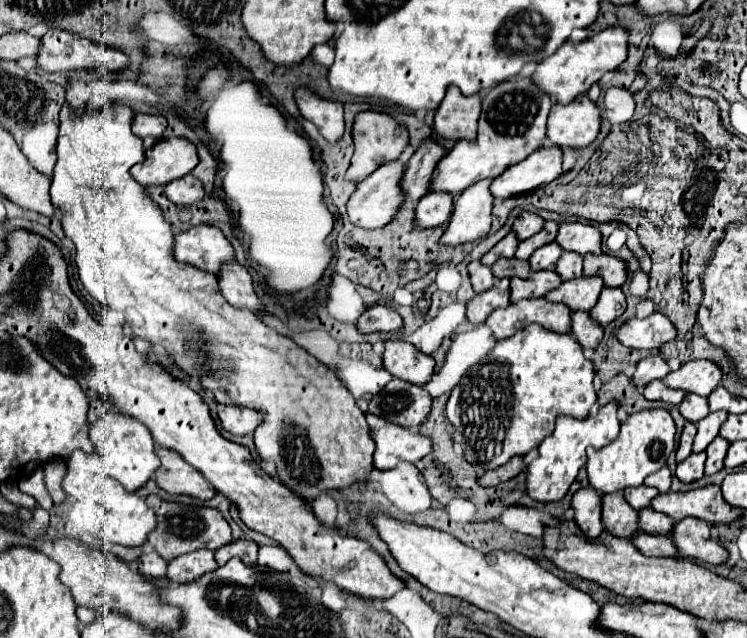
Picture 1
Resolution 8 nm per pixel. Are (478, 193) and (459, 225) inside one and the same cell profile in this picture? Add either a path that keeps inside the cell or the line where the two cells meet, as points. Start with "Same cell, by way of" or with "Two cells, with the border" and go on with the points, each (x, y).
Same cell, by way of (472, 211)

